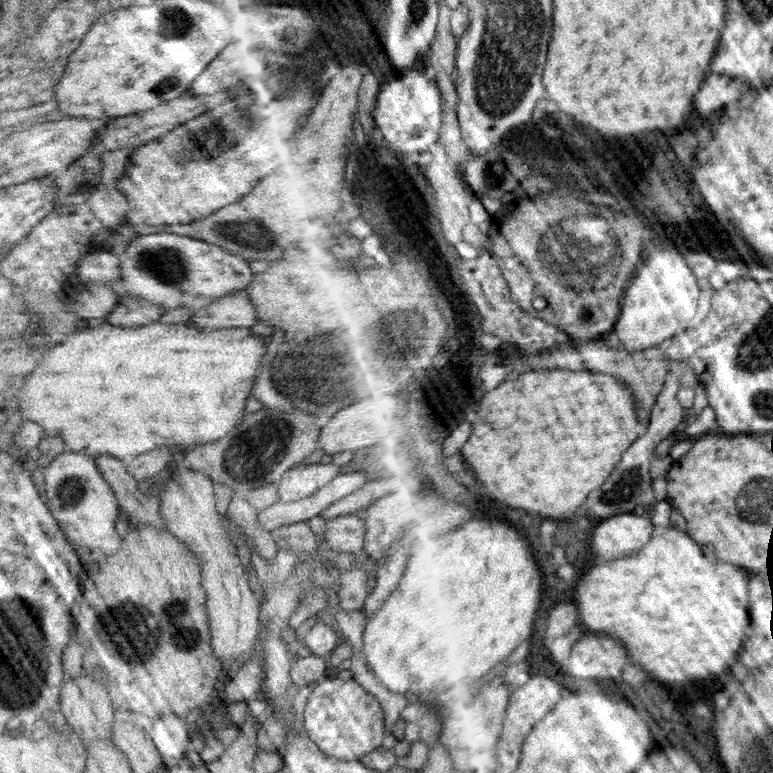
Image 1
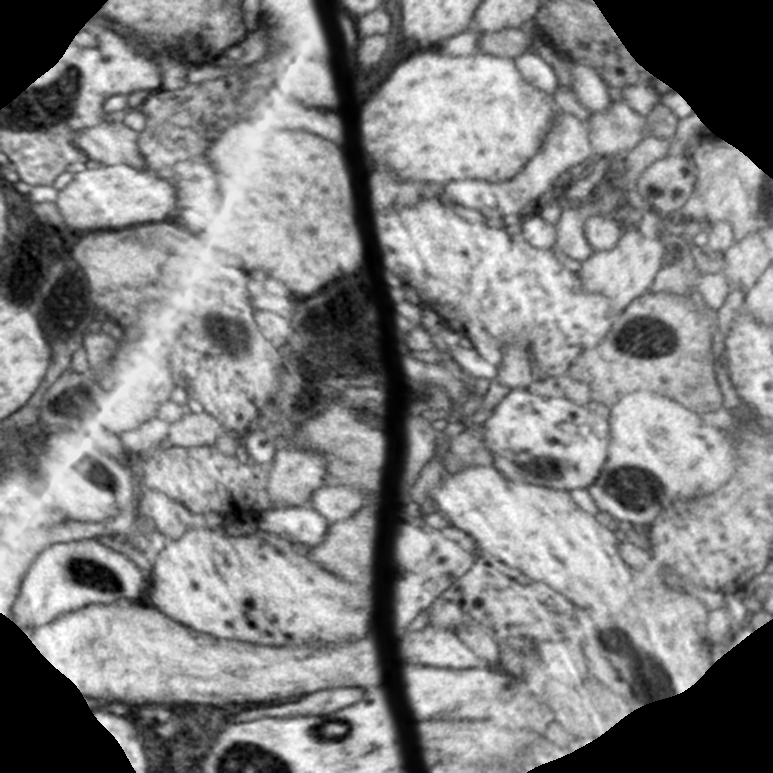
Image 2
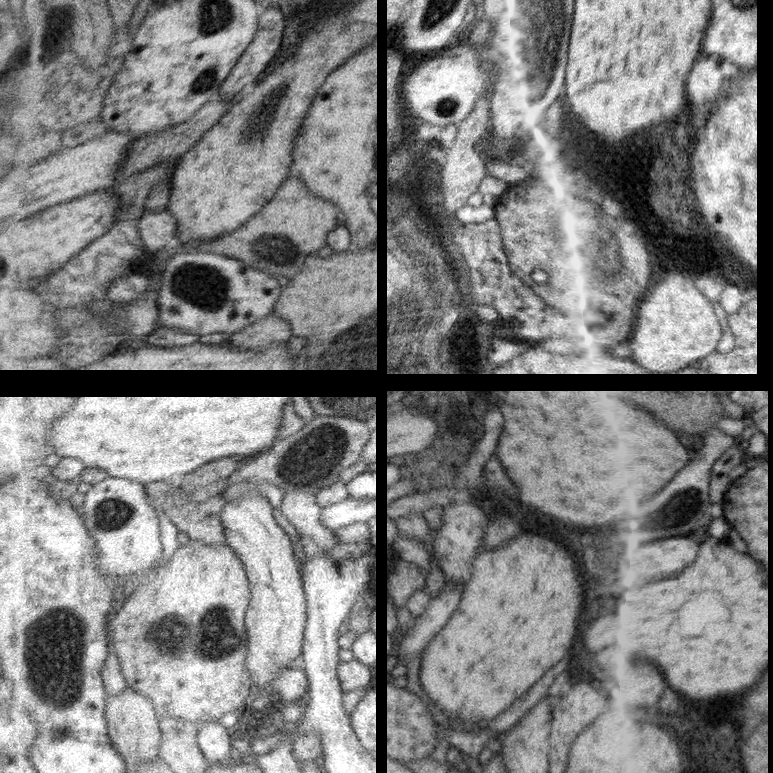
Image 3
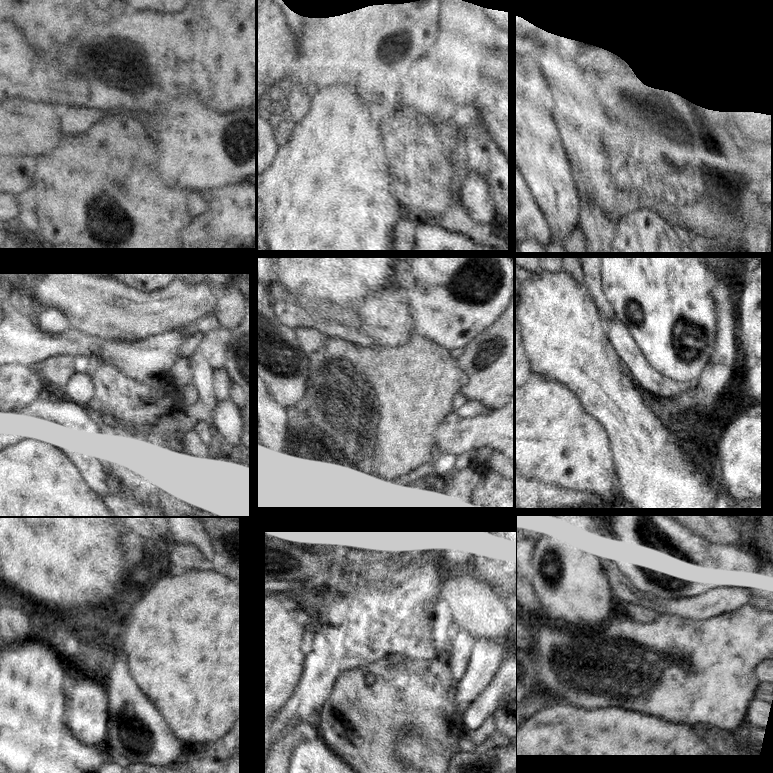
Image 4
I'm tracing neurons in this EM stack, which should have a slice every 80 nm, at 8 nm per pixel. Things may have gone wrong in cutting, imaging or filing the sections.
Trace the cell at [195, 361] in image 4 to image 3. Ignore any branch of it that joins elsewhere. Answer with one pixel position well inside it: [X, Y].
[336, 515]

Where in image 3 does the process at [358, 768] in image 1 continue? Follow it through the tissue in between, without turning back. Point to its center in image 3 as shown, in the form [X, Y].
[330, 588]

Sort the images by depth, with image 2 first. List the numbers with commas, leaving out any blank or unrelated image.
2, 4, 3, 1

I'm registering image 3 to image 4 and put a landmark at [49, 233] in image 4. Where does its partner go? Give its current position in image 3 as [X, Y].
[231, 701]

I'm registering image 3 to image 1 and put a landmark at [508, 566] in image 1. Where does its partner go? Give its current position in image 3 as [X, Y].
[558, 574]

